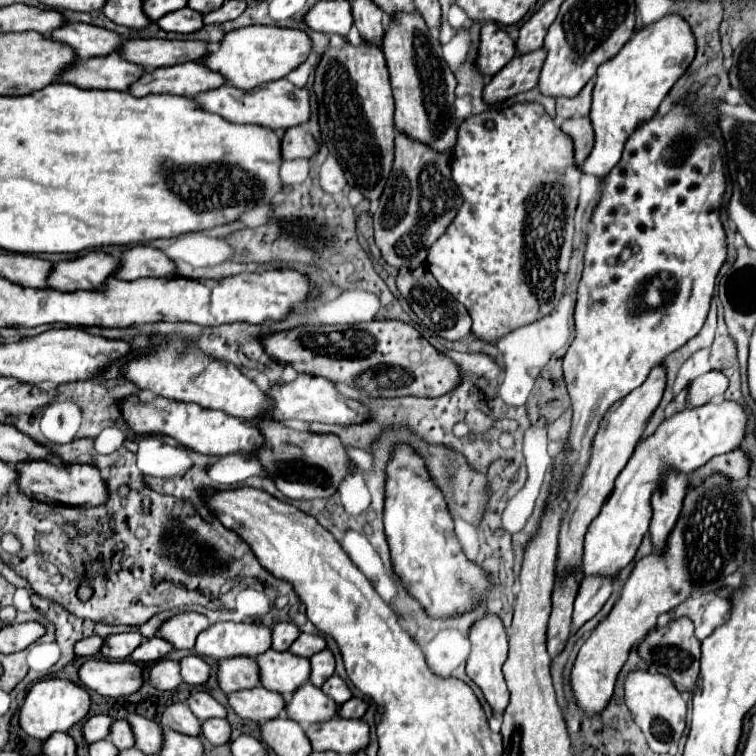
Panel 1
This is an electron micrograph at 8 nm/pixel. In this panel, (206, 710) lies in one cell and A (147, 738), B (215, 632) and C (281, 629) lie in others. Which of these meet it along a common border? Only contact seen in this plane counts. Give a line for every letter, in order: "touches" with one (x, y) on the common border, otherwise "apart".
A: apart
B: apart
C: apart

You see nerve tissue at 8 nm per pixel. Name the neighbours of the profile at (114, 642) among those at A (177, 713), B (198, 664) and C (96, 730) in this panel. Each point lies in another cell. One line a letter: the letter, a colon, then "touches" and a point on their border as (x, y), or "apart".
A: apart
B: apart
C: apart

